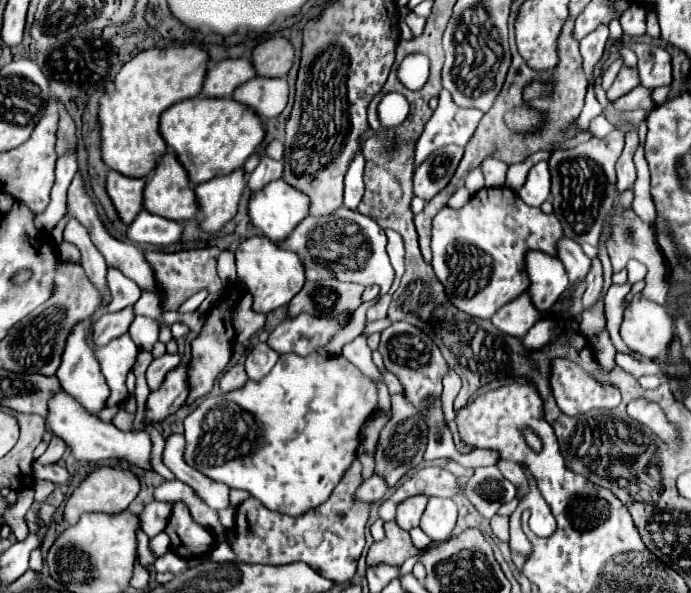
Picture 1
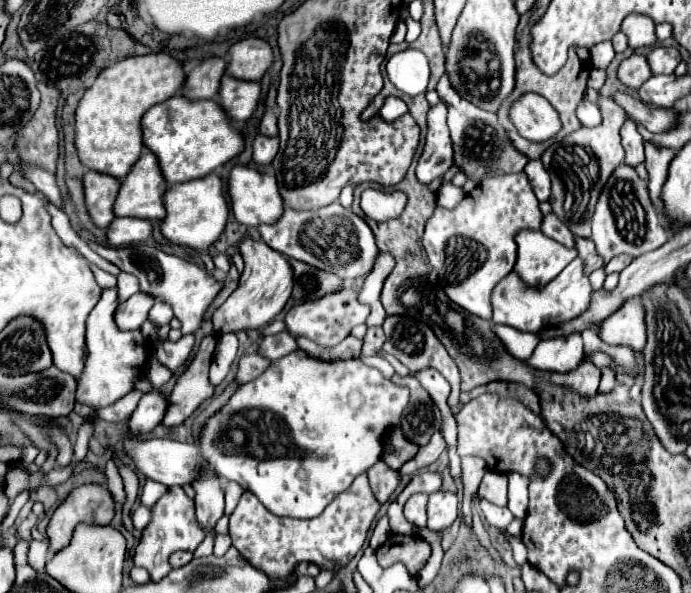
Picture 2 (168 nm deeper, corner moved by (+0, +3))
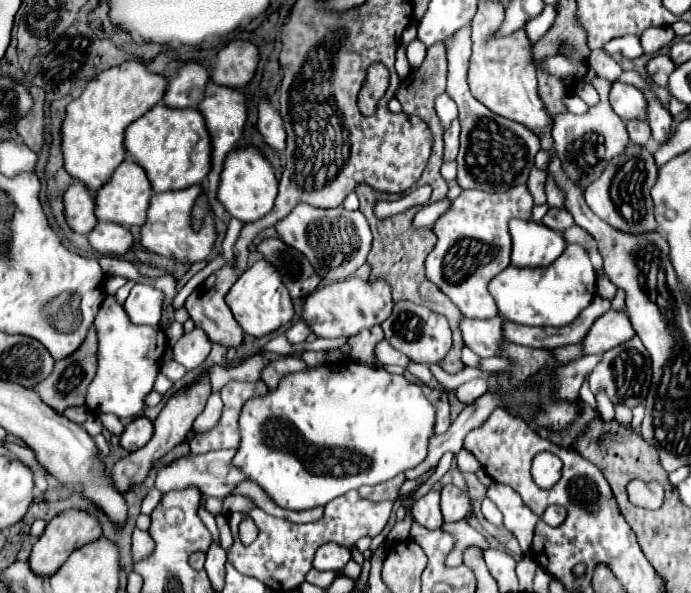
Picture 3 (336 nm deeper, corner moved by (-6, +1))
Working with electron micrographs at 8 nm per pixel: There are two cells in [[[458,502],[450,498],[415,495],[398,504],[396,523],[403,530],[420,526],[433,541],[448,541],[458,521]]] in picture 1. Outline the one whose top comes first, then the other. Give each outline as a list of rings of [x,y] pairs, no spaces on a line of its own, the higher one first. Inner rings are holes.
[[[415,495],[406,498],[403,502],[398,504],[396,511],[396,523],[403,530],[411,530],[420,526],[420,519],[422,518],[425,507],[428,504],[428,497],[426,495]]]
[[[428,497],[420,528],[433,541],[448,541],[458,521],[460,511],[457,512],[458,502],[450,498]]]

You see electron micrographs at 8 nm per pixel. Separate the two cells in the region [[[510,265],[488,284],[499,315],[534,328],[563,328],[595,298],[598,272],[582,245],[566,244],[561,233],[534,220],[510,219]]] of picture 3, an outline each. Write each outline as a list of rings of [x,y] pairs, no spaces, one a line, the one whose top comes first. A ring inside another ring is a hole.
[[[510,219],[512,241],[510,265],[514,267],[546,267],[558,260],[566,247],[561,233],[534,220]]]
[[[566,244],[558,260],[546,267],[514,267],[509,265],[488,284],[499,315],[521,325],[534,328],[563,328],[571,324],[595,298],[598,272],[582,245]]]

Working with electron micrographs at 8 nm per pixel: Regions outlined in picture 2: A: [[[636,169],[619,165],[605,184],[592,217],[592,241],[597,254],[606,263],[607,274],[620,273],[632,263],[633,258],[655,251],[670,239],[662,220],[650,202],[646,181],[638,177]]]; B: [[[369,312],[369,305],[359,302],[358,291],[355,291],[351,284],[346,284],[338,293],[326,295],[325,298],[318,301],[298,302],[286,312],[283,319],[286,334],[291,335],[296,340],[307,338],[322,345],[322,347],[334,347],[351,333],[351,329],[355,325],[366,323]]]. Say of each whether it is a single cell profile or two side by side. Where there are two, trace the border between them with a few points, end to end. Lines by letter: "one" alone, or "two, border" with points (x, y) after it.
A: two, border (632, 258), (628, 254), (618, 254), (606, 263)
B: one

